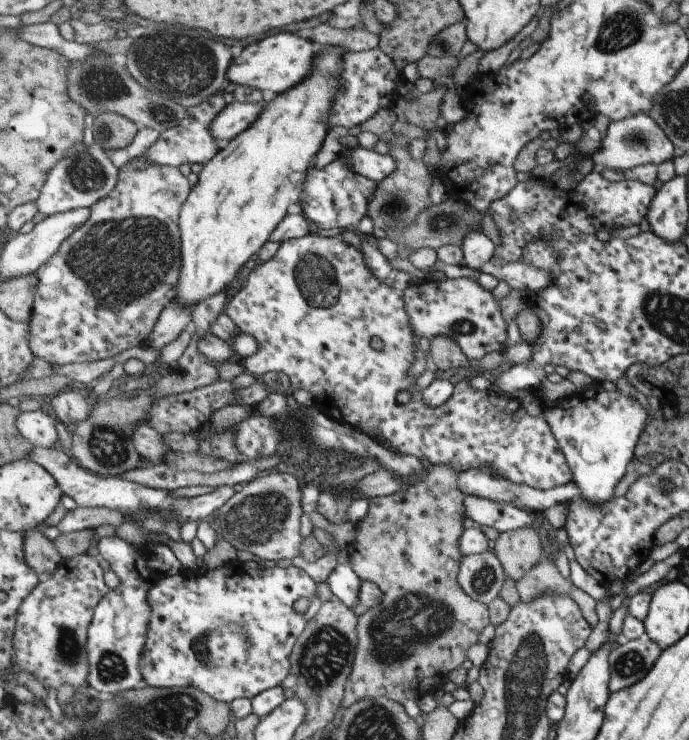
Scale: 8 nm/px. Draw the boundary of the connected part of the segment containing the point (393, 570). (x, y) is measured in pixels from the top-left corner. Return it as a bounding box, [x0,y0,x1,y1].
[342,464,492,709]

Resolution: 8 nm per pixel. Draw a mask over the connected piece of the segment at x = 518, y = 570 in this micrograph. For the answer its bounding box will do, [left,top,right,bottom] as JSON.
[494,526,545,581]

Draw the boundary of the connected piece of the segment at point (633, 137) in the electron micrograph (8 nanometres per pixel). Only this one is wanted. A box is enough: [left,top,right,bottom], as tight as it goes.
[593,112,673,173]

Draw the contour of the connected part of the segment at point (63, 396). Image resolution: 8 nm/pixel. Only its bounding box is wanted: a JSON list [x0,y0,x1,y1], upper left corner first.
[51,389,91,426]

